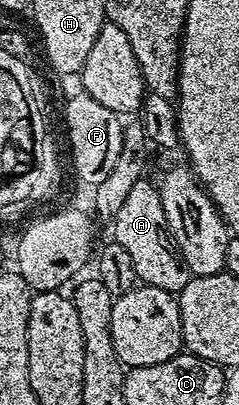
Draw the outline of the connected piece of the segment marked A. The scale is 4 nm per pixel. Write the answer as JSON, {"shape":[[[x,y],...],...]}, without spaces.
{"shape":[[[143,177],[132,186],[124,205],[112,220],[112,227],[113,242],[119,243],[132,256],[139,284],[171,293],[182,291],[184,285],[188,285],[192,277],[190,270],[182,260],[182,254],[179,253],[178,245],[174,241],[174,234],[170,232],[158,188],[151,180],[149,183],[149,178]]]}

